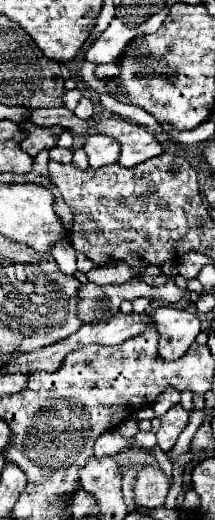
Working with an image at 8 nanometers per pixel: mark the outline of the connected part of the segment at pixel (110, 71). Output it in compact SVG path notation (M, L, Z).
M109 63L109 64L97 64L97 71L95 71L99 77L107 77L112 78L119 76L120 66L117 63Z

